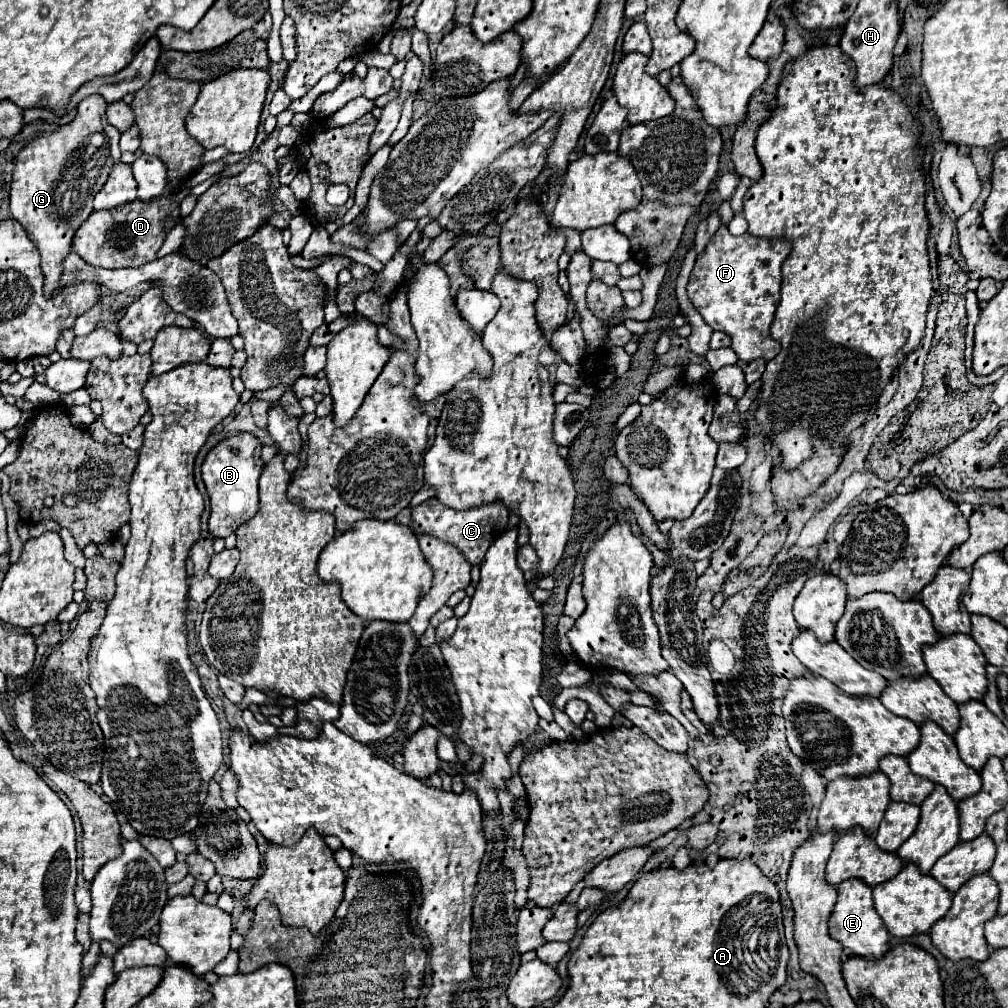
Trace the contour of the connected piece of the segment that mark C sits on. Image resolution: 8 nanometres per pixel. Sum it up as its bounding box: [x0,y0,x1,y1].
[410,499,508,565]

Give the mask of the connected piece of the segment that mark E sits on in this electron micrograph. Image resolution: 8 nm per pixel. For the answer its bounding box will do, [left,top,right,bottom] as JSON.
[830,879,890,959]

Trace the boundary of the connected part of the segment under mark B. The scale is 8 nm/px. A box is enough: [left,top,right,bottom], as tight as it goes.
[202,433,262,537]

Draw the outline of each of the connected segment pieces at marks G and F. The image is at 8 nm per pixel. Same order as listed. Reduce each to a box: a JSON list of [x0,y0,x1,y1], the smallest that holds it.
[[10,95,120,293],[688,225,790,361]]

